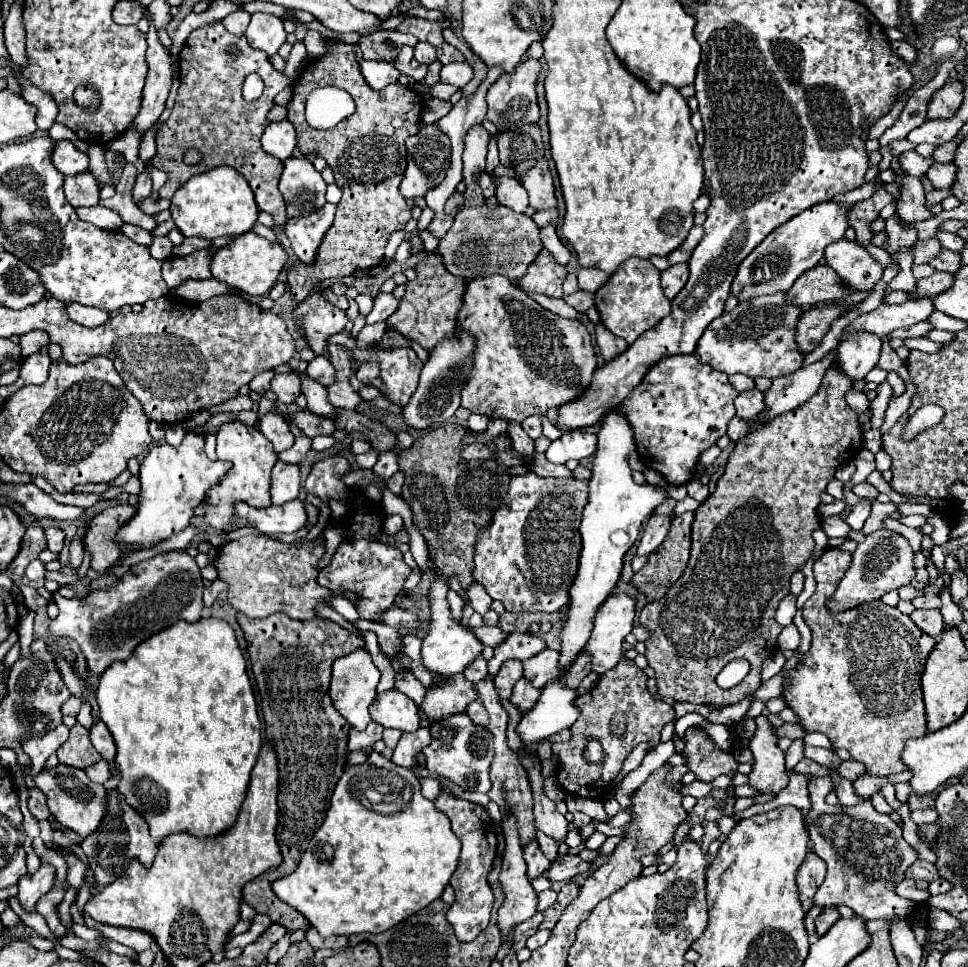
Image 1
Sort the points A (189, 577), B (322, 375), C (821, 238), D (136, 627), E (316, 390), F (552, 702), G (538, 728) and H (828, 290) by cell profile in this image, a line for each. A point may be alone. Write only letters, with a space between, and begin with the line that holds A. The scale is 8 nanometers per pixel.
A D
B
C
E
F G
H

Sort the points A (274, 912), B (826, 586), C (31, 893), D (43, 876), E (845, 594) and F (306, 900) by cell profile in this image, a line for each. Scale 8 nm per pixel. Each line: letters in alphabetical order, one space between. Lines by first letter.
A
B
C D
E
F

